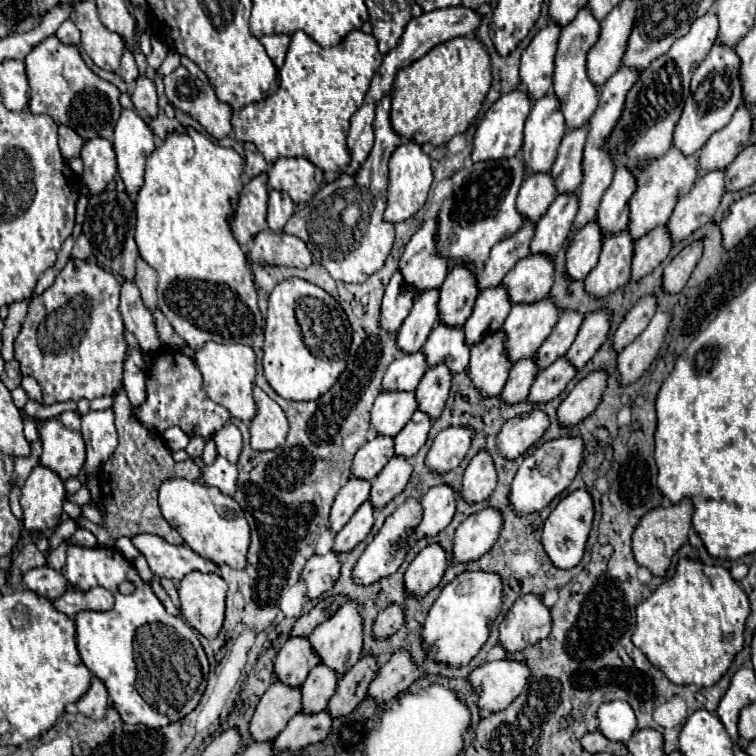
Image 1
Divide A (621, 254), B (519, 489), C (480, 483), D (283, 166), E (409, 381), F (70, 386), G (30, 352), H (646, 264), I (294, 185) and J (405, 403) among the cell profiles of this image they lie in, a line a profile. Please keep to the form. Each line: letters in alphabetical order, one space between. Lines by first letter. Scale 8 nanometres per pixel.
A
B
C
D I
E
F G
H
J

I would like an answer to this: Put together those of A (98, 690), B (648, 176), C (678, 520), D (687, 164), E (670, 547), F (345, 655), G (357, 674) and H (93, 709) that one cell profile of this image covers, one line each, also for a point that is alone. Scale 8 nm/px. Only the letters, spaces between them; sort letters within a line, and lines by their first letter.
A H
B D
C E
F
G

